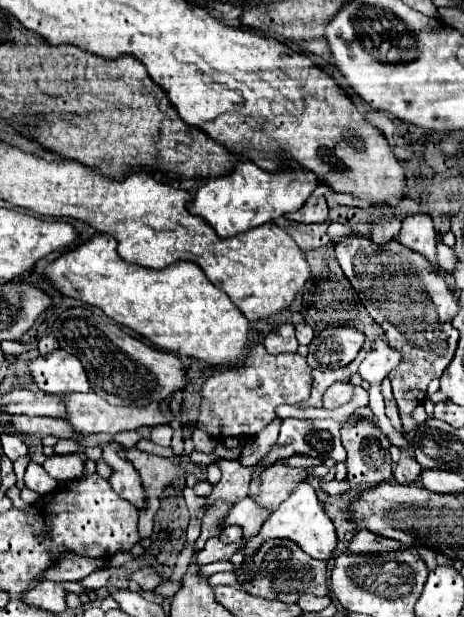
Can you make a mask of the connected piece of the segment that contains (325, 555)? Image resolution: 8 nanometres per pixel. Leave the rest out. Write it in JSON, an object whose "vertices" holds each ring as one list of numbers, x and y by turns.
{"vertices":[[310,484,308,486,298,486,278,506,278,510,272,512,272,516,264,522,262,530,252,540,248,540,248,544,240,552,244,556,250,556,250,554,254,554,254,550,258,550,258,546,262,546,262,542,272,540,272,538,288,538,288,540,296,542,306,554,310,554,316,560,330,560,334,550,336,550,336,544,338,544,336,528,334,528,332,520,324,514,324,510,322,510,322,506,320,506,320,502,316,498,316,492,314,492,314,488]]}

